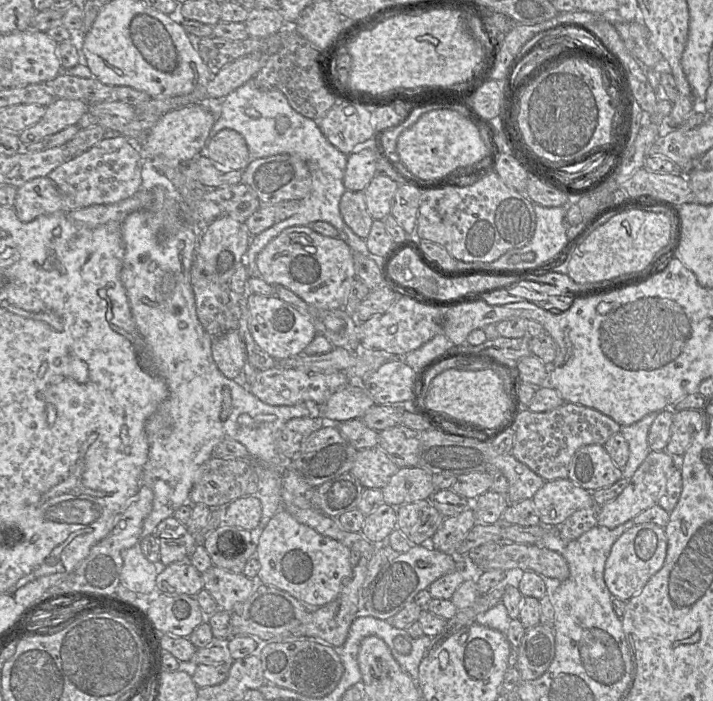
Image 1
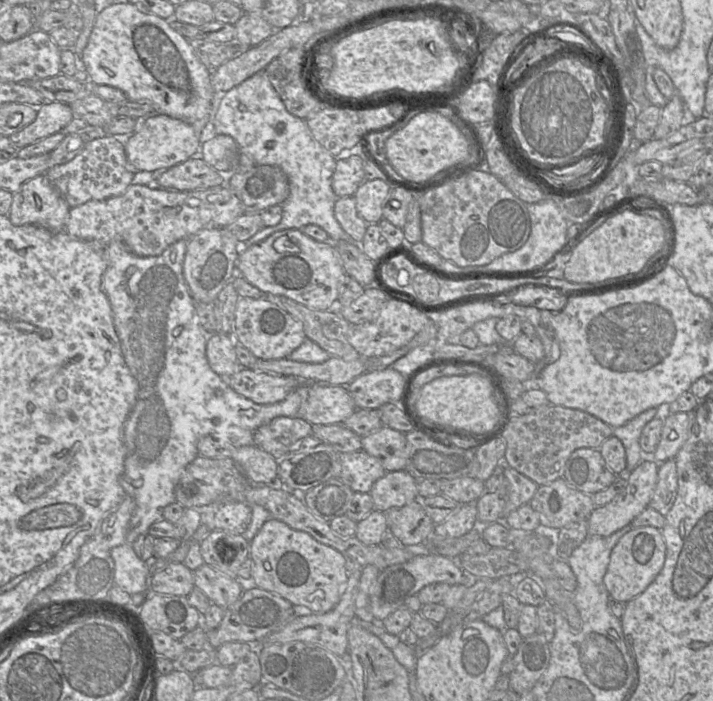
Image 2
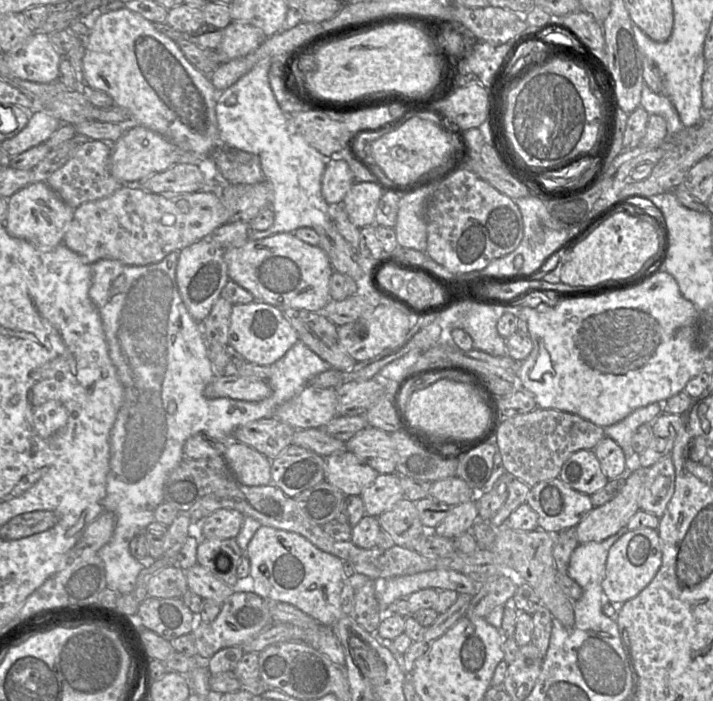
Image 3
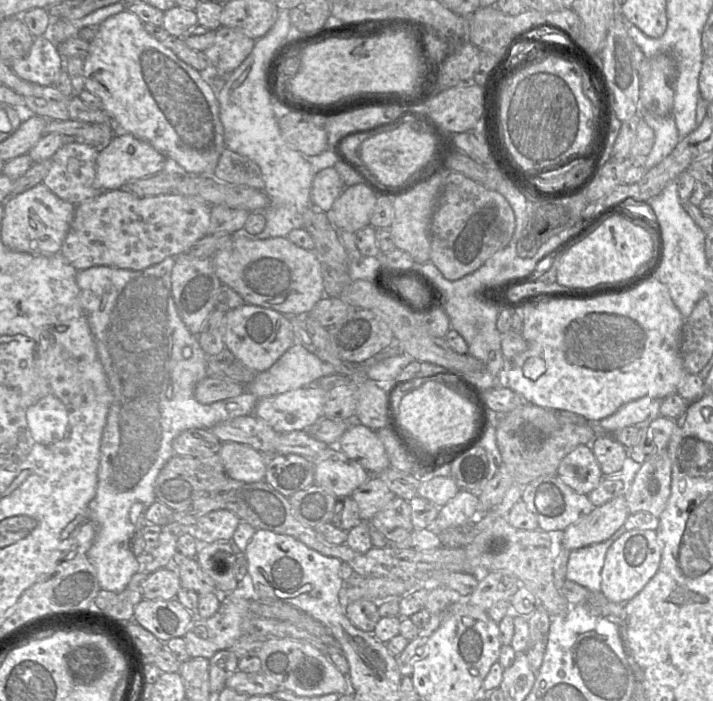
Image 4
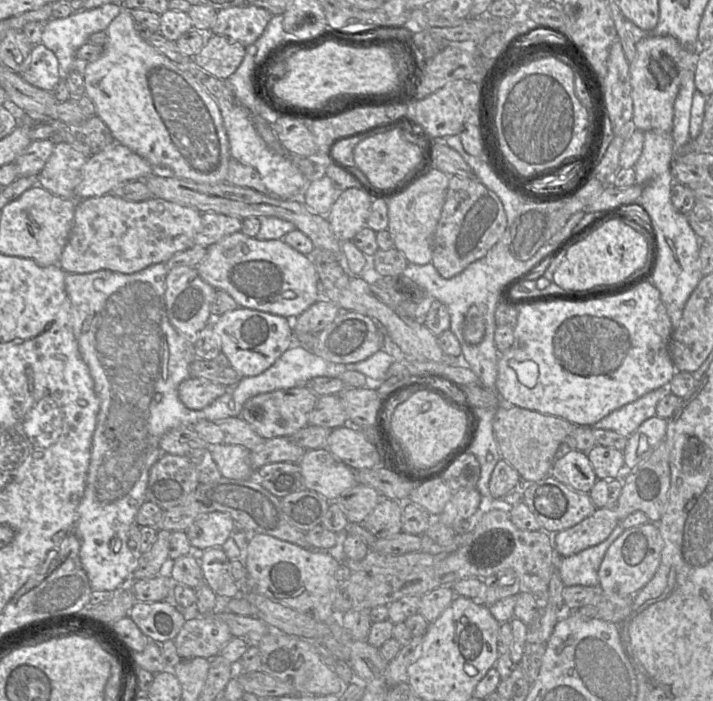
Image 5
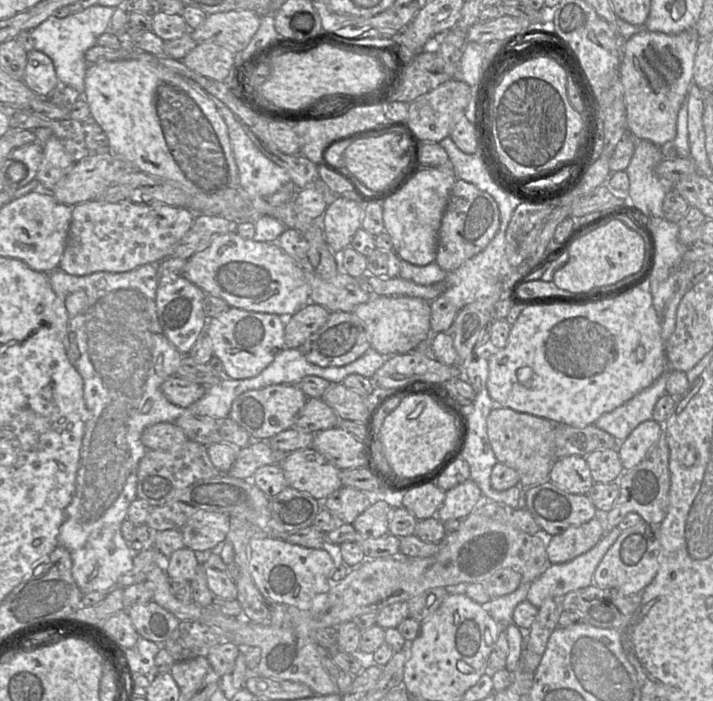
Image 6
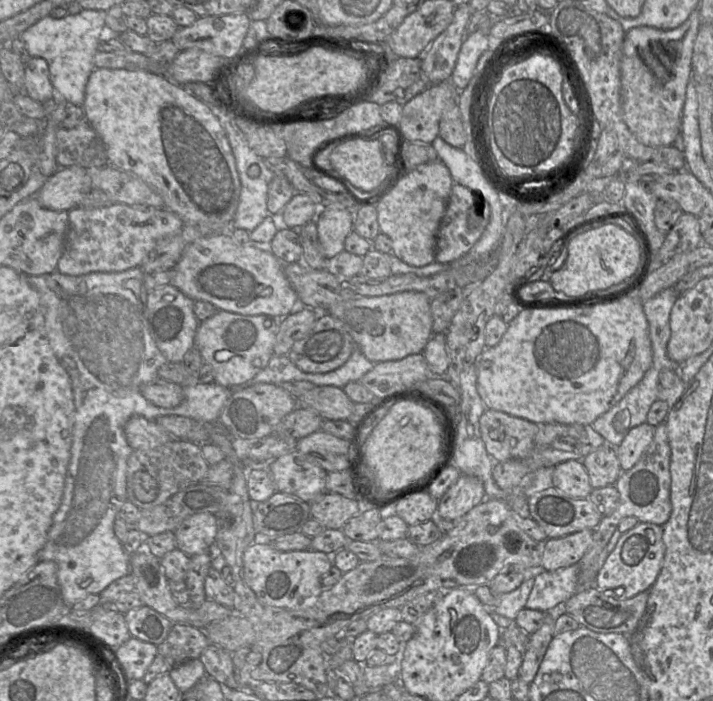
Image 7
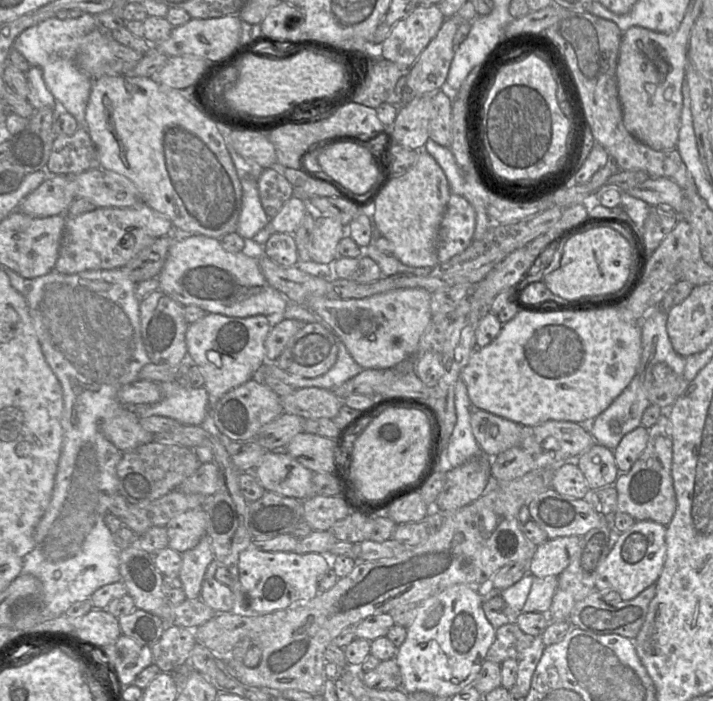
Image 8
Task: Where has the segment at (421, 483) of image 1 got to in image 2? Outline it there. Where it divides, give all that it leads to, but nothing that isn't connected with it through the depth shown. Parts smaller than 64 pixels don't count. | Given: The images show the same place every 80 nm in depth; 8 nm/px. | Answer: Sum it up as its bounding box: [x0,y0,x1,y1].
[369,470,420,512]

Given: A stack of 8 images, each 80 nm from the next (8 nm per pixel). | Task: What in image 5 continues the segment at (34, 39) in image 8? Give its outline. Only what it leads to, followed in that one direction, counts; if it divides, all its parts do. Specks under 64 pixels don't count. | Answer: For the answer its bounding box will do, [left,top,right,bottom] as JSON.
[41,4,121,79]

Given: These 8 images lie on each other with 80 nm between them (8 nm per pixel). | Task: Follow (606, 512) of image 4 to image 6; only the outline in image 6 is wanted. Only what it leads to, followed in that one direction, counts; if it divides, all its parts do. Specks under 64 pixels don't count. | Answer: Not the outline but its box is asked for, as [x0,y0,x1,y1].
[546,514,605,564]

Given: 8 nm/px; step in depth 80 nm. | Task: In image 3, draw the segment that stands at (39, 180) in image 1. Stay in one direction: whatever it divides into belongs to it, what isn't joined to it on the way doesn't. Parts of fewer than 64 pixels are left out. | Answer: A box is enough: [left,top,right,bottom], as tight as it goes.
[4,182,74,249]

